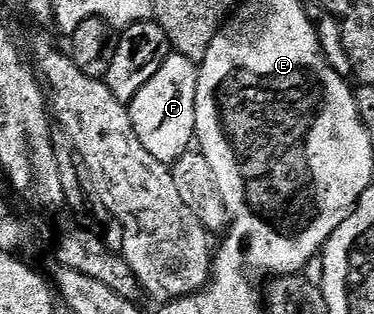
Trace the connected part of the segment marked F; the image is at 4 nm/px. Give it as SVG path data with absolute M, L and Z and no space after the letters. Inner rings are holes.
M171 53L160 65L160 73L136 93L128 110L132 129L140 137L140 145L156 157L156 161L173 165L180 156L187 154L196 136L196 85L198 84L199 64L195 60L177 53ZM191 143L191 147L190 147Z

